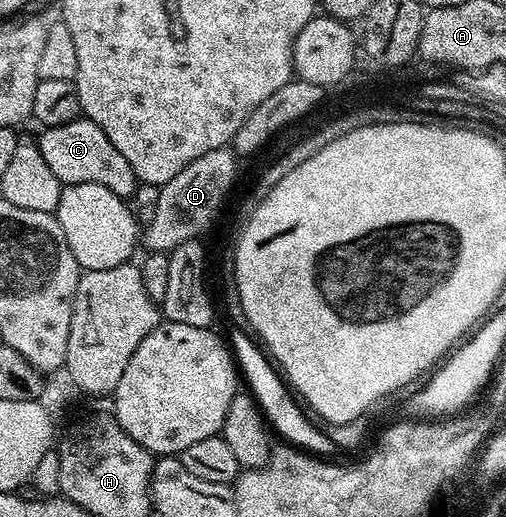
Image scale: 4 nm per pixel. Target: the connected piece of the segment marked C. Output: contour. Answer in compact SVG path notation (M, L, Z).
M80 117L69 121L69 125L42 128L37 154L42 166L53 173L53 177L63 185L68 183L96 183L113 189L113 193L124 197L135 194L137 180L133 165L121 157L121 153L105 137L105 133L89 118Z

